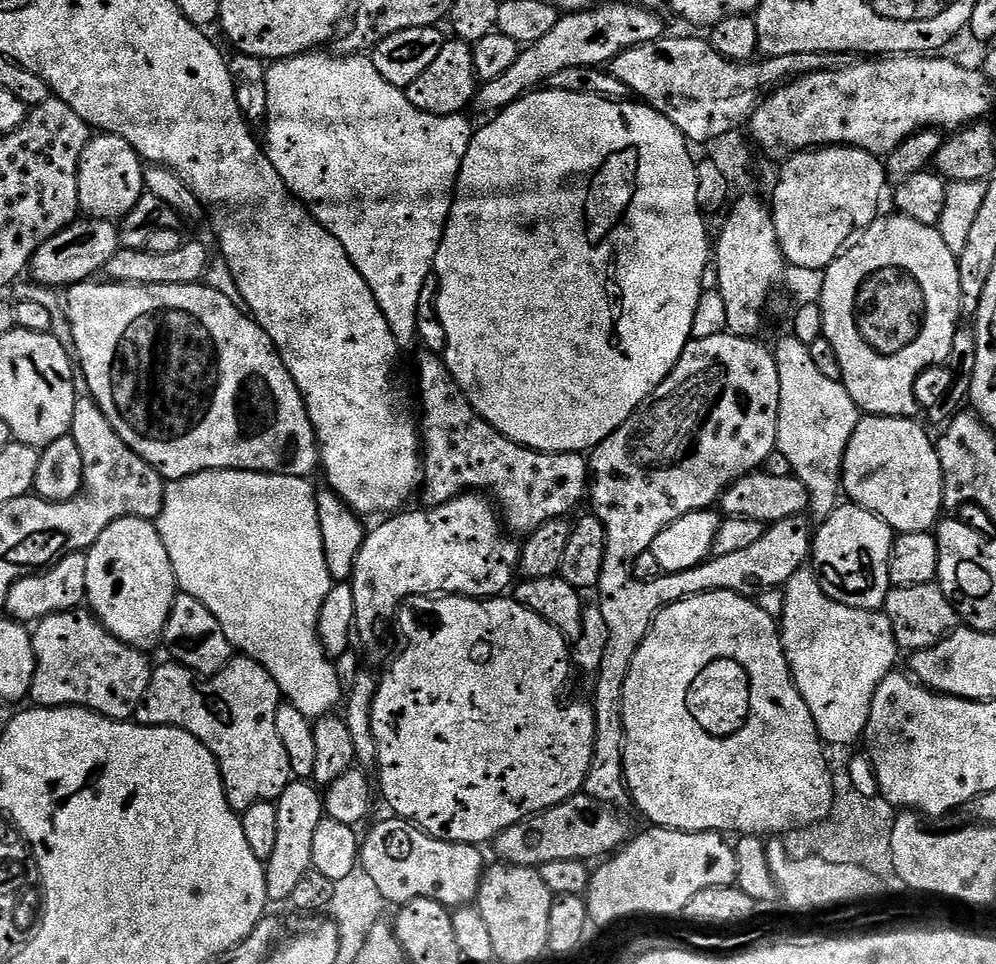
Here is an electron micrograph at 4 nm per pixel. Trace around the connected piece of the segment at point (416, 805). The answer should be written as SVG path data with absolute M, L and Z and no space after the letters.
M444 594L439 598L431 596L410 596L400 605L398 628L408 635L404 653L388 668L385 676L379 677L376 697L372 707L372 729L376 739L376 764L380 768L378 792L393 808L399 819L415 824L439 840L459 844L475 844L495 841L496 835L520 820L542 814L563 800L577 795L584 787L586 770L590 770L592 747L598 731L598 720L584 704L560 704L560 691L570 676L570 644L550 622L522 606L515 598L473 598Z

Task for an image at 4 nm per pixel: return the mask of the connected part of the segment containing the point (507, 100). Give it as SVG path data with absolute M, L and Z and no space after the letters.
M635 2L629 4L604 4L588 8L585 12L570 12L561 15L554 30L549 30L538 42L521 47L518 58L510 70L505 70L494 82L480 84L475 103L487 114L501 112L521 96L539 89L554 74L570 66L598 68L611 65L612 59L622 50L642 46L642 42L654 42L665 35L664 24L657 13Z

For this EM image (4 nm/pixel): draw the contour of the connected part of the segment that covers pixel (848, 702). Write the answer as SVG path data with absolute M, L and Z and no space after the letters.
M811 567L799 568L782 589L784 595L784 620L782 616L782 635L786 662L792 671L794 682L810 706L810 714L816 723L820 739L825 745L852 744L863 737L868 725L870 706L874 694L883 680L897 667L898 649L890 618L884 611L858 610L834 602L822 590L815 571Z

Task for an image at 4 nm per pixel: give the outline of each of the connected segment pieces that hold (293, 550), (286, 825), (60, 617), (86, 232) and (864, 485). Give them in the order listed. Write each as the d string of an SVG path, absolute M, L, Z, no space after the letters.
M222 470L221 472L199 472L181 480L171 481L164 490L164 505L158 519L156 528L160 531L162 542L166 546L166 554L170 554L170 566L176 575L179 591L186 596L198 598L214 618L222 626L226 638L230 638L233 649L237 653L257 660L260 665L274 678L280 687L283 699L294 705L306 718L313 722L321 720L323 716L335 713L342 704L342 684L340 676L336 673L333 657L324 653L324 647L318 634L318 616L326 598L333 586L332 575L326 566L326 554L322 550L322 526L318 522L317 489L312 488L313 481L303 476L280 476L277 472L235 472Z
M293 779L291 784L282 790L275 800L278 810L278 839L274 846L274 854L266 861L264 877L269 901L291 901L298 881L307 872L313 871L312 855L314 854L314 830L318 830L318 822L325 818L324 798L321 789L315 783Z
M73 610L71 612L55 612L52 616L47 616L44 620L39 621L35 625L32 632L32 645L34 646L34 654L36 655L36 669L34 670L34 682L30 693L30 700L33 705L41 708L88 708L92 712L97 712L100 716L105 716L111 720L131 721L136 715L138 706L142 702L142 698L146 694L146 686L150 686L150 678L152 677L153 661L148 661L143 651L139 648L131 648L126 642L122 642L118 638L114 638L114 634L110 634L100 623L97 616L92 615L88 610Z
M77 218L72 223L54 234L49 240L32 255L30 265L31 279L37 284L47 285L49 288L57 290L67 289L74 284L82 284L93 279L95 272L103 273L108 267L110 258L121 248L119 227L111 220L93 220L91 218Z
M865 415L858 422L858 426L854 430L854 434L850 438L850 442L846 446L846 454L844 455L844 469L840 475L842 481L842 489L851 503L857 504L859 508L870 510L878 518L882 518L882 522L886 522L892 527L893 533L899 534L902 532L932 532L935 529L938 521L941 519L942 513L945 511L946 505L944 502L944 475L942 474L942 462L936 453L936 444L928 437L929 429L923 423L919 424L919 419L909 418L906 416L873 416Z

